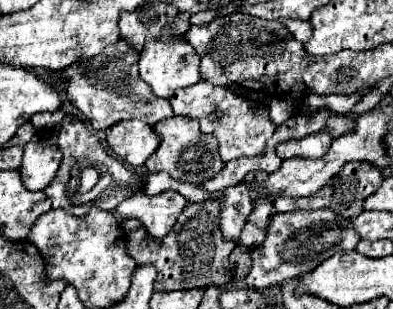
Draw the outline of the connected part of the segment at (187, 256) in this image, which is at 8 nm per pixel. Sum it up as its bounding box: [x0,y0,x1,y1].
[127,203,235,291]

